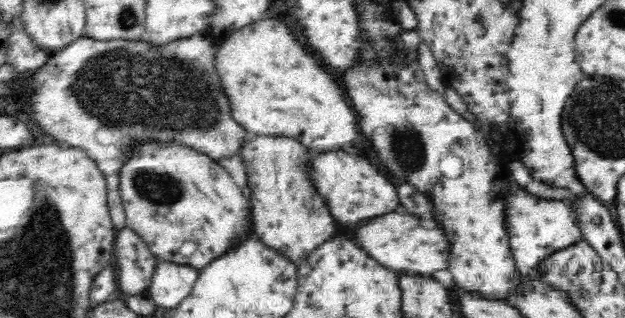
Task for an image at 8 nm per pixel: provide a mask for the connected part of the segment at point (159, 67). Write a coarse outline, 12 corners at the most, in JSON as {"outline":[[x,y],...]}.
{"outline":[[201,33],[83,34],[29,78],[24,112],[104,176],[141,143],[214,163],[250,135]]}

